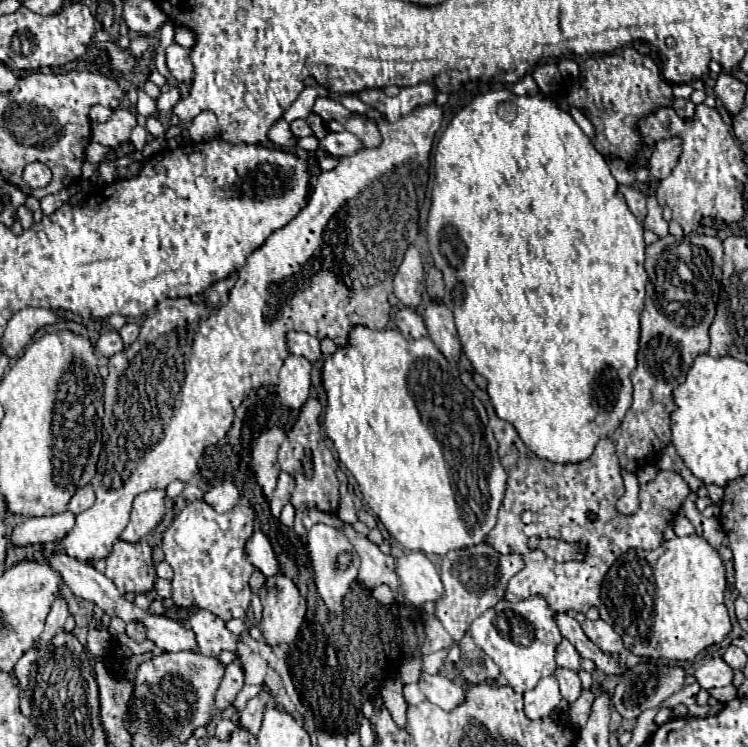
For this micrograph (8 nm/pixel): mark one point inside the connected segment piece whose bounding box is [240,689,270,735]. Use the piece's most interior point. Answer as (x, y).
(251, 717)

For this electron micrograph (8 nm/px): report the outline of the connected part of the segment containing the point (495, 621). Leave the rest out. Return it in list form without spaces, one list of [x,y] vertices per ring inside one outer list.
[[[530,595],[528,599],[516,603],[510,603],[506,599],[498,601],[478,619],[474,619],[470,635],[474,643],[500,667],[502,679],[516,693],[526,693],[534,689],[542,677],[552,675],[556,669],[554,651],[560,645],[562,635],[556,625],[556,611],[550,609],[542,595]]]

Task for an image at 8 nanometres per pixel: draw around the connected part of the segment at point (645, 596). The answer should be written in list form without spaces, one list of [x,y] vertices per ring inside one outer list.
[[[698,535],[674,537],[670,541],[664,541],[658,549],[632,549],[620,555],[602,581],[598,609],[600,619],[614,627],[614,631],[622,637],[626,649],[630,649],[634,655],[666,661],[690,661],[702,649],[720,643],[730,633],[732,623],[724,605],[724,593],[726,577],[718,551]]]

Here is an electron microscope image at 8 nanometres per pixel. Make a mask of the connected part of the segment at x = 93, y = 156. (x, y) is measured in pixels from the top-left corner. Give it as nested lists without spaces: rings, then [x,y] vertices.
[[[90,142],[88,147],[86,147],[85,160],[91,163],[100,163],[104,161],[110,151],[112,151],[110,147],[104,147],[104,145],[96,142]]]

